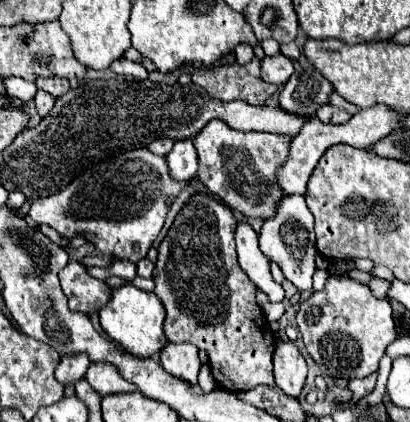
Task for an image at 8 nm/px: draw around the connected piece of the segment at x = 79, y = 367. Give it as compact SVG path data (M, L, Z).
M62 356L58 368L56 368L56 380L60 384L74 384L78 382L86 370L88 370L90 362L86 356Z

